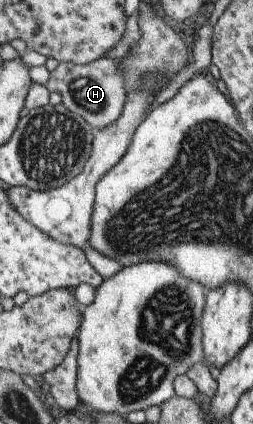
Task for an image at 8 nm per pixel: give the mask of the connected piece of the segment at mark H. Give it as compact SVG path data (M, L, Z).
M116 58L95 60L90 64L61 62L56 70L50 72L50 80L45 87L49 93L59 92L62 96L61 103L72 112L82 116L96 130L104 129L116 122L127 100L124 74Z

